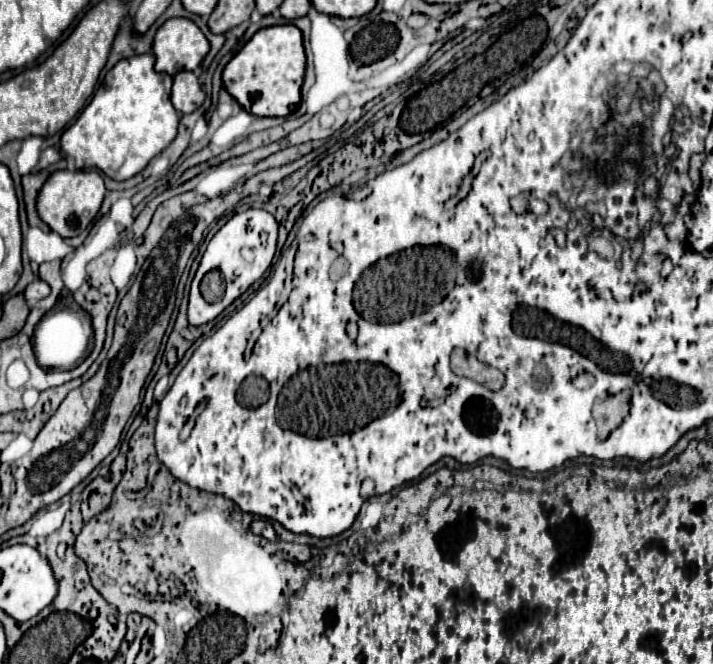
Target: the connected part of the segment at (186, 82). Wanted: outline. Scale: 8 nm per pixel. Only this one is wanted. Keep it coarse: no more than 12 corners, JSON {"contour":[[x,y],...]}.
{"contour":[[192,72],[172,76],[178,114],[198,110],[206,94]]}

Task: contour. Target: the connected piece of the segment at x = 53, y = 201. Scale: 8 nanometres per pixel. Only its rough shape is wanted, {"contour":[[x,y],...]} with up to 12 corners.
{"contour":[[56,170],[38,216],[62,238],[82,234],[106,194],[94,170]]}

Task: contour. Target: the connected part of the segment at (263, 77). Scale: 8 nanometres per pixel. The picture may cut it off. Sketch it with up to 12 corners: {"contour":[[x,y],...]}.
{"contour":[[296,26],[258,30],[226,64],[254,116],[290,116],[306,70]]}

